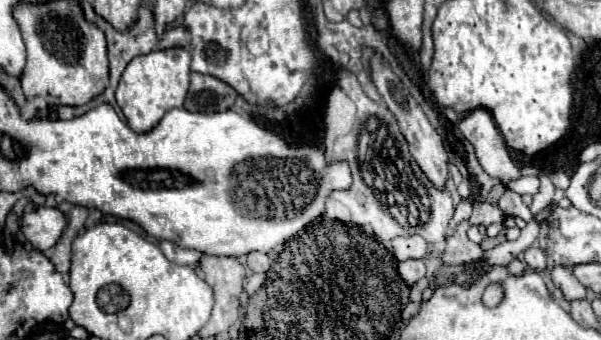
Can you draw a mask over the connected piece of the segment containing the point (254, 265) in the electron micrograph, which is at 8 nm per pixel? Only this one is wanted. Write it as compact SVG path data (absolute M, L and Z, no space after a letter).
M251 252L251 254L247 254L247 266L251 272L267 272L271 266L271 260L267 254Z

